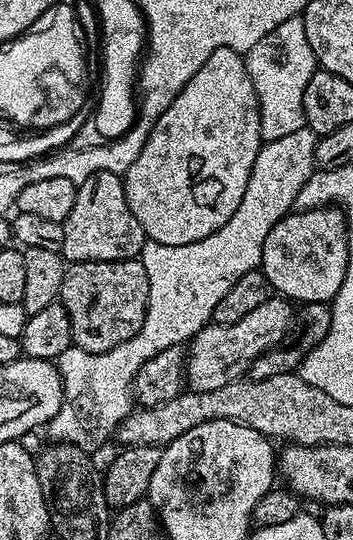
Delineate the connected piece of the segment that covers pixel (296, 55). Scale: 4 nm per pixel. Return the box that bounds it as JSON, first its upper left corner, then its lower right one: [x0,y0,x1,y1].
[245,48,318,142]

